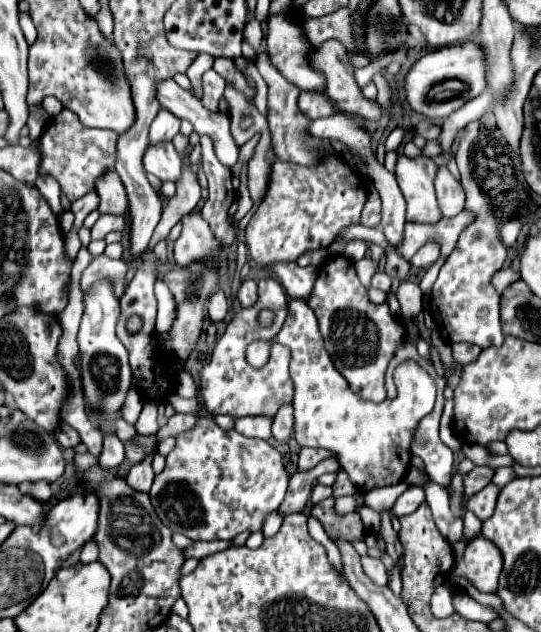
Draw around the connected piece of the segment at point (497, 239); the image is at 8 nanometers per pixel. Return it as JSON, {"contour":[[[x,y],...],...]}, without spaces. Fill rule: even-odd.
{"contour":[[[478,122],[466,126],[456,153],[456,163],[461,171],[461,185],[465,189],[465,211],[473,213],[473,225],[461,233],[453,253],[447,263],[441,267],[439,277],[433,285],[433,293],[429,299],[429,313],[435,319],[437,331],[447,343],[473,343],[481,349],[491,345],[503,345],[503,331],[499,319],[499,293],[495,291],[491,279],[507,261],[507,247],[501,241],[499,223],[493,215],[489,201],[483,197],[479,185],[473,179],[473,169],[470,166],[471,146],[479,138]]]}

